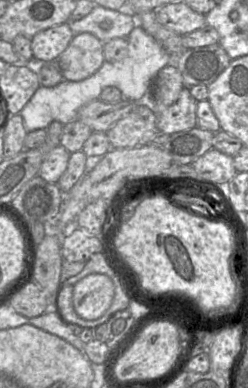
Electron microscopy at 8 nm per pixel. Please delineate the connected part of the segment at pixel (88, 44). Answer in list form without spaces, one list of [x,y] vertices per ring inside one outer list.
[[[91,33],[74,35],[56,61],[63,79],[78,82],[97,72],[105,62],[103,45],[104,43]]]

